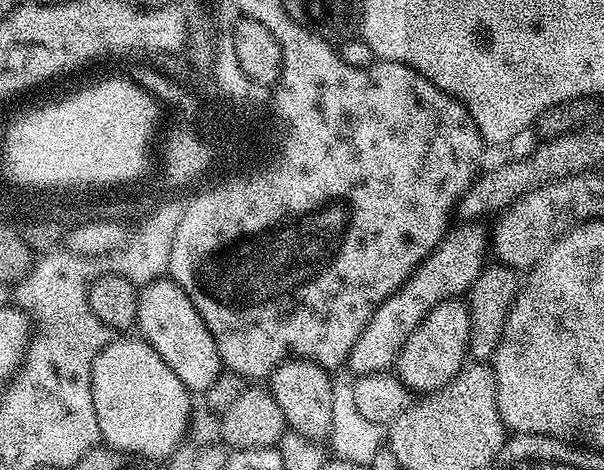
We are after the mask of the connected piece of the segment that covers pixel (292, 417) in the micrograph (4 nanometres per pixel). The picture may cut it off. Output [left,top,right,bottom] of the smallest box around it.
[269,358,337,440]

